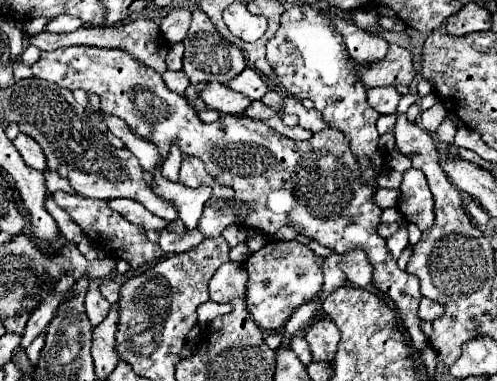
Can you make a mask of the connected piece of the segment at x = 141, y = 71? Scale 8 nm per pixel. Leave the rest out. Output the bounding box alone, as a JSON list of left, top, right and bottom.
[32,45,428,351]

